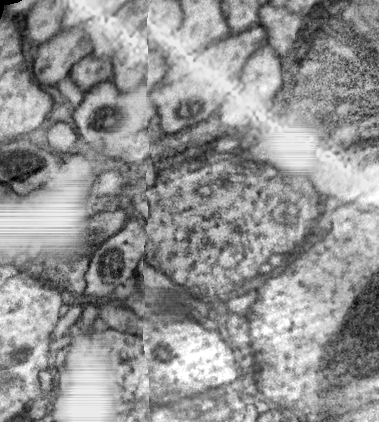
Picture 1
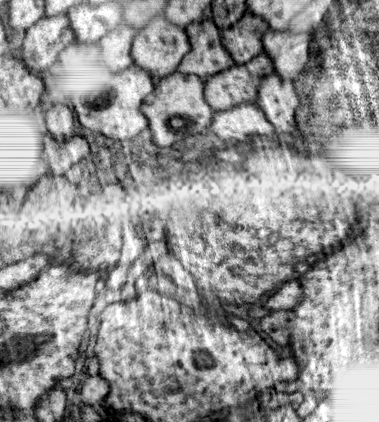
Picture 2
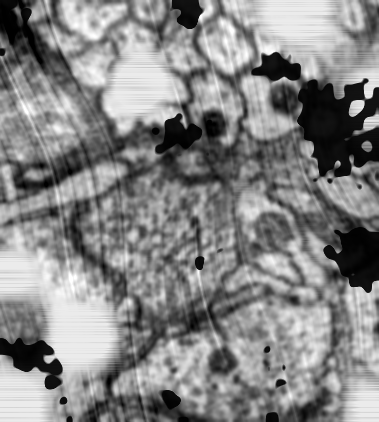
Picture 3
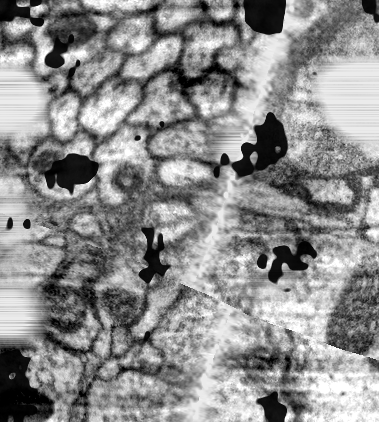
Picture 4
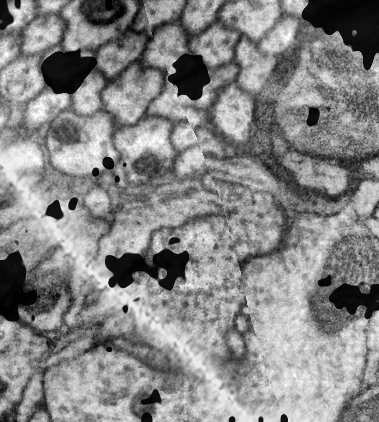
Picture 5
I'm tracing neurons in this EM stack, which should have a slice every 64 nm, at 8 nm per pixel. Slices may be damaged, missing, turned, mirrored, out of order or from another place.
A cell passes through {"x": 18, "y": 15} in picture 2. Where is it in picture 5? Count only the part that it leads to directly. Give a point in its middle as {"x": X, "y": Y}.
{"x": 4, "y": 51}

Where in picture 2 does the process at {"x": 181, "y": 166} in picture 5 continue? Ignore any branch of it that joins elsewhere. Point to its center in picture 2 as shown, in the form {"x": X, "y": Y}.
{"x": 247, "y": 122}

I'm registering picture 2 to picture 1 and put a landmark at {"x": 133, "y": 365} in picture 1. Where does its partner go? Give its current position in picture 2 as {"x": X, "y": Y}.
{"x": 170, "y": 337}

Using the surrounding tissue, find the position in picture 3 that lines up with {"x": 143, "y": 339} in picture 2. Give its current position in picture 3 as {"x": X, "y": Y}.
{"x": 281, "y": 338}

